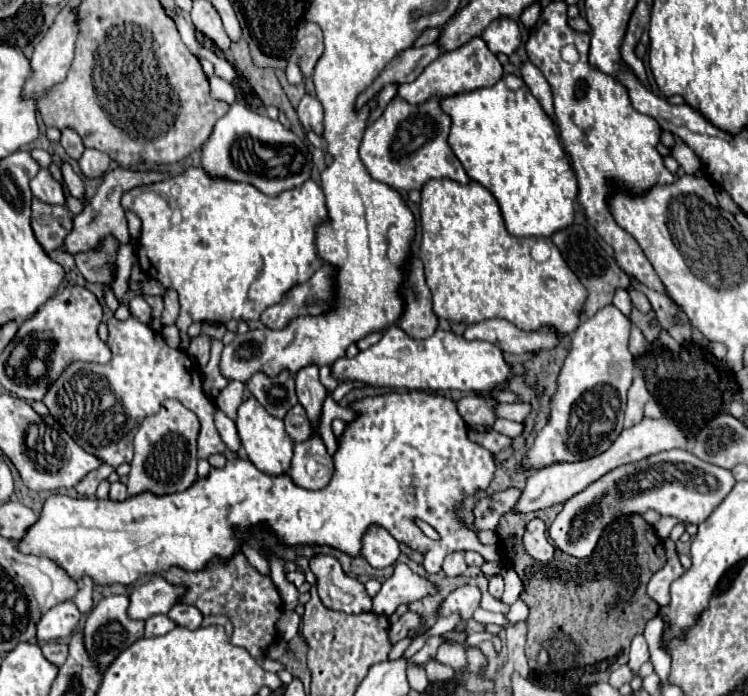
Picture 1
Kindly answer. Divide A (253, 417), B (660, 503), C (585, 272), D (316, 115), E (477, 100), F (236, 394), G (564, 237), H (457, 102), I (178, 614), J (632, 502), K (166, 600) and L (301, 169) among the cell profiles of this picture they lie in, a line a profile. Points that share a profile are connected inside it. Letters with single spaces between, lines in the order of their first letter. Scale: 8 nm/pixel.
A
B J
C G
D
E H
F
I
K
L

